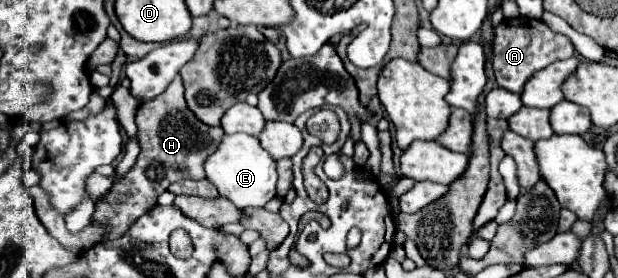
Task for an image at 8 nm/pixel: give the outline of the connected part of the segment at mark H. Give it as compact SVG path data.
M179 75L161 95L157 95L157 99L139 105L135 123L139 129L137 137L141 143L141 153L135 165L113 183L111 191L105 197L95 201L93 219L109 227L105 239L117 239L127 233L127 229L141 215L149 213L151 207L155 207L157 197L167 191L171 183L183 179L205 179L203 161L217 149L223 137L221 127L207 127L189 111L183 99L183 79Z

